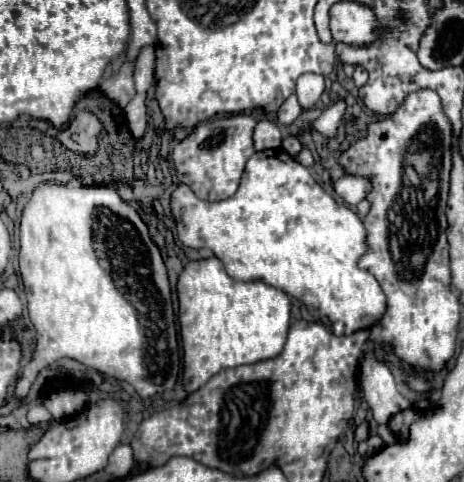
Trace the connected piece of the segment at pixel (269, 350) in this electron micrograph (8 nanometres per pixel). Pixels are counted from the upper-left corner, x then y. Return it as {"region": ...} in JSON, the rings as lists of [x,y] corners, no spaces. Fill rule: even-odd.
{"region":[[[209,257],[201,261],[191,261],[183,269],[177,283],[177,295],[179,295],[179,323],[181,323],[183,363],[185,363],[183,385],[189,393],[197,391],[221,369],[233,369],[273,359],[283,351],[291,325],[289,323],[291,301],[283,291],[263,281],[235,281],[225,273],[225,267],[217,257]]]}

